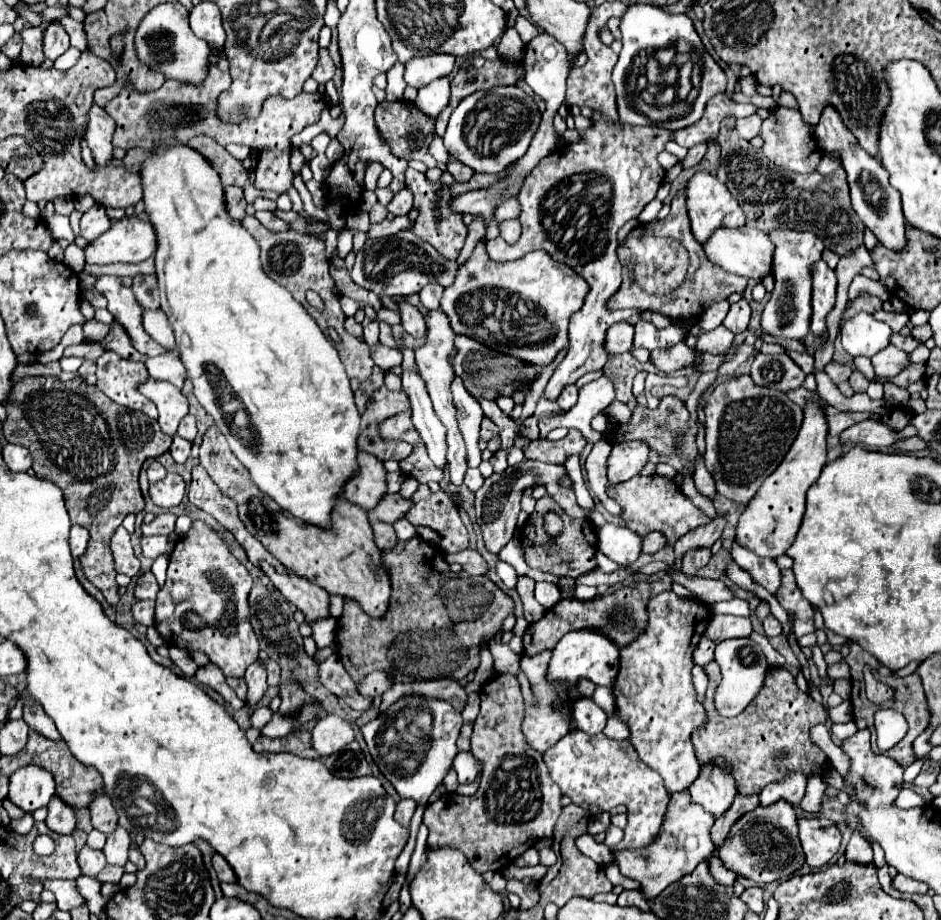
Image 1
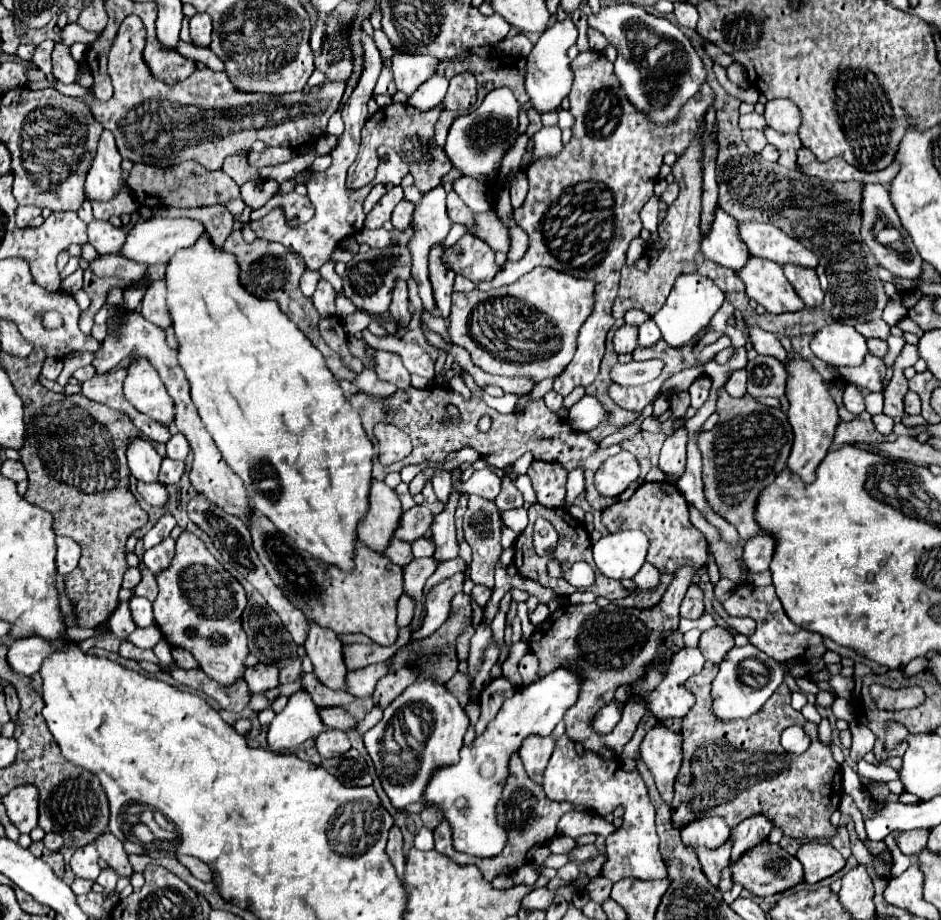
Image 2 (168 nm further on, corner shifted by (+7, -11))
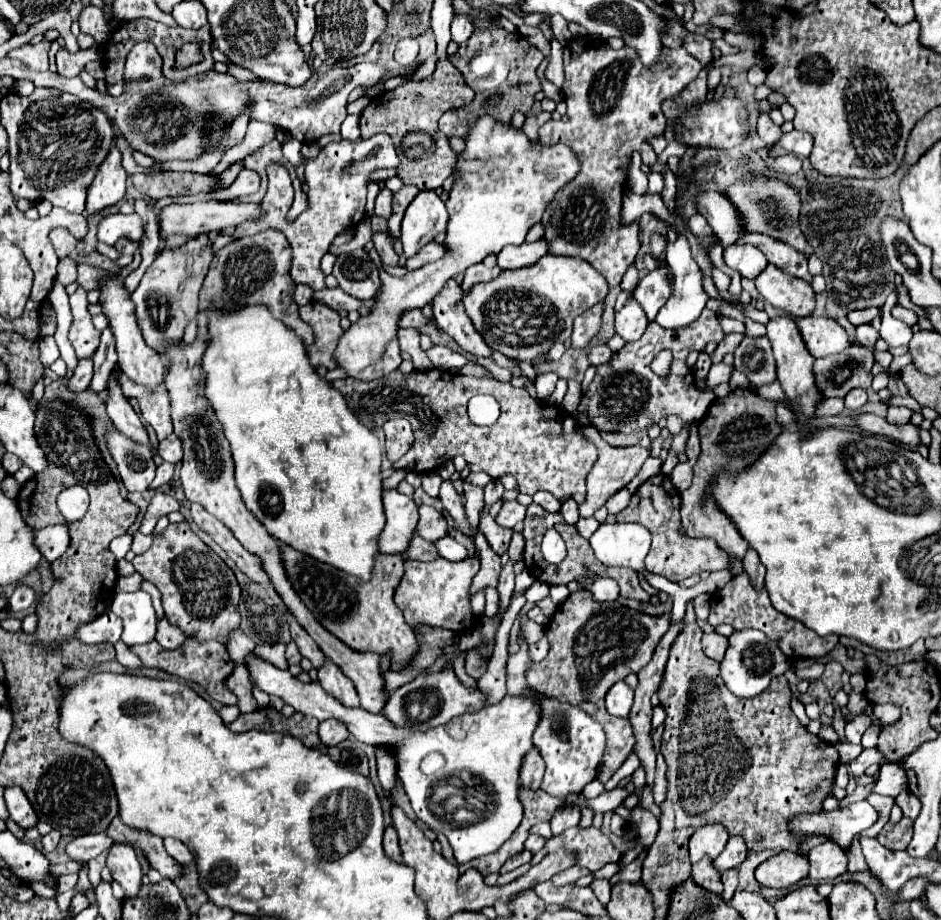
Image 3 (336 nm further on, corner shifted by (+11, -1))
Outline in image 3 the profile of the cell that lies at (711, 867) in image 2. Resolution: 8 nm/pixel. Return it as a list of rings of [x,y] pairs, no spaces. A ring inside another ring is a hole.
[[[700,860],[698,864],[694,864],[692,866],[692,876],[690,876],[692,880],[694,880],[694,884],[698,884],[698,886],[702,886],[704,890],[710,890],[710,892],[714,892],[714,894],[722,894],[722,882],[720,882],[720,872],[712,866],[712,862],[710,860]]]

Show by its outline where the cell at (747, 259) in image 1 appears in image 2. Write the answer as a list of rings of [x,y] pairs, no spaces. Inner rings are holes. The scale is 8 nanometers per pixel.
[[[750,256],[750,260],[736,274],[744,280],[746,294],[758,304],[762,304],[768,312],[782,314],[798,312],[804,308],[792,284],[786,280],[780,264]]]

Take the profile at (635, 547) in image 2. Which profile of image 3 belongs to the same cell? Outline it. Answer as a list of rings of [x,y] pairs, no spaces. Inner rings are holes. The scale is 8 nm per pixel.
[[[606,522],[592,534],[590,546],[602,564],[642,570],[650,582],[652,574],[644,570],[644,558],[650,550],[650,532],[642,524]]]

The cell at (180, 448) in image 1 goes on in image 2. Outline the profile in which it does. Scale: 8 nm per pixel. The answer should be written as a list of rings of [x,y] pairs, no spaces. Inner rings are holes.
[[[164,458],[162,460],[162,466],[160,466],[160,476],[158,476],[158,482],[162,484],[174,484],[182,478],[186,470],[186,464],[182,460],[170,460],[170,458]]]

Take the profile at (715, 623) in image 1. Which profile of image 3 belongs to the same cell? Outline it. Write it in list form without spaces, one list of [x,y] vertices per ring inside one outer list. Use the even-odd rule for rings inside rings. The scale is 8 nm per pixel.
[[[708,632],[708,634],[702,636],[702,650],[710,658],[722,662],[726,648],[728,648],[728,638],[724,638],[724,636],[716,634],[716,632]]]

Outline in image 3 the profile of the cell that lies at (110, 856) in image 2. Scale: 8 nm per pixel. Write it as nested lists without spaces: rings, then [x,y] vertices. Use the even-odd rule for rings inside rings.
[[[112,844],[106,866],[114,882],[122,886],[124,900],[136,898],[142,888],[142,866],[140,866],[136,852],[124,844]]]

